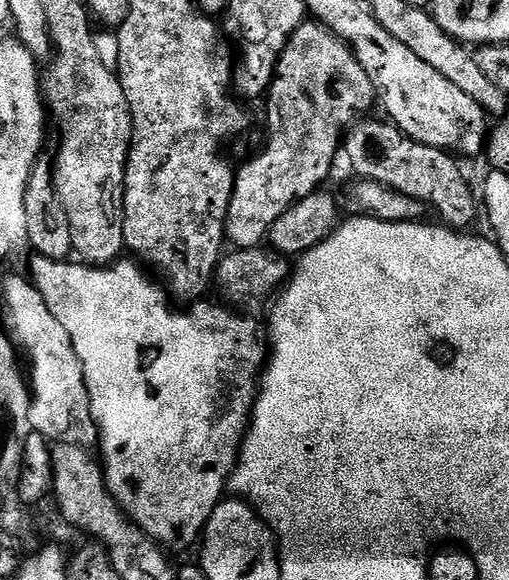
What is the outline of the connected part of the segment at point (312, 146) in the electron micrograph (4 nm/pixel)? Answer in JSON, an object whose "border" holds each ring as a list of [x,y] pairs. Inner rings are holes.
{"border":[[[309,19],[291,35],[273,72],[268,101],[274,137],[258,157],[236,170],[233,179],[225,236],[234,250],[258,248],[279,215],[324,186],[341,145],[341,132],[358,120],[357,113],[367,112],[373,101],[375,105],[375,90],[349,44]]]}

